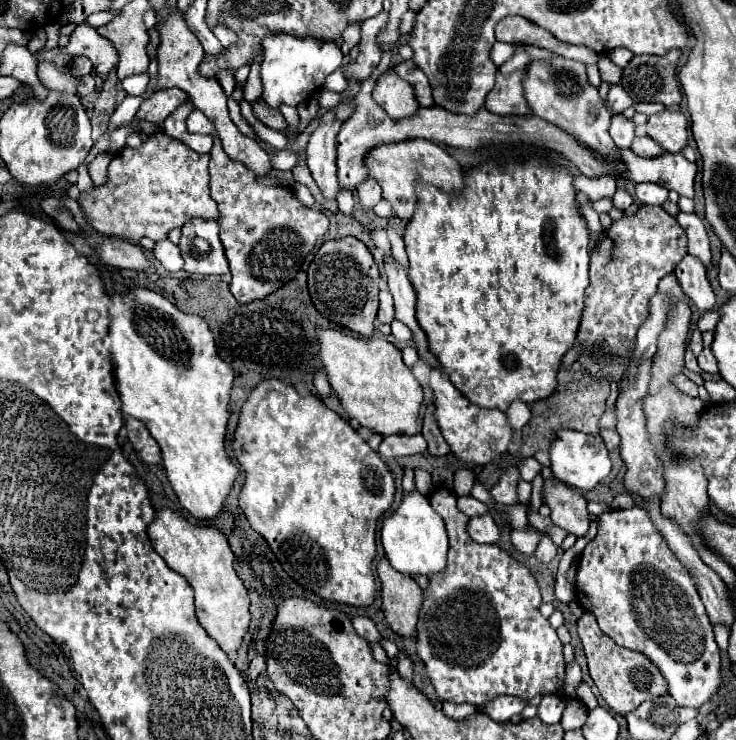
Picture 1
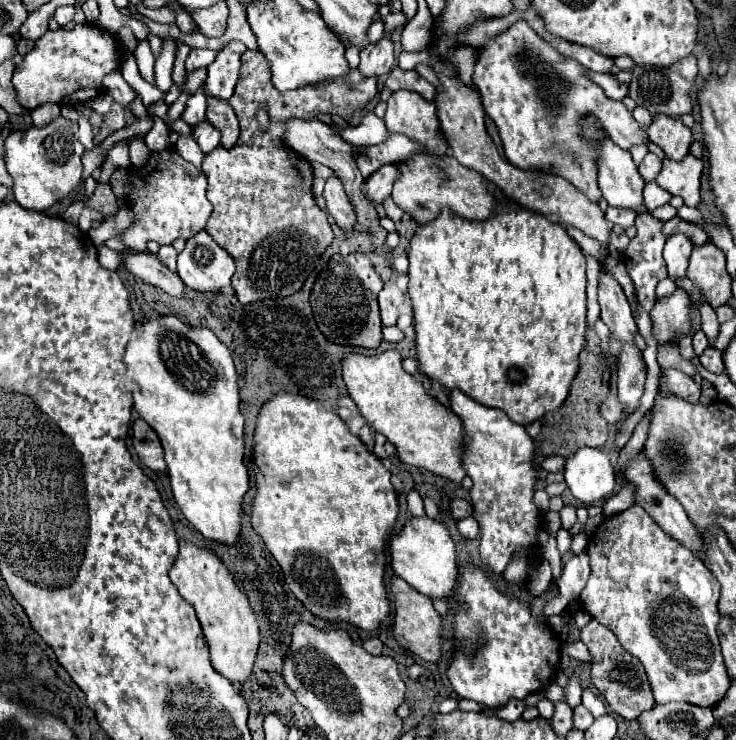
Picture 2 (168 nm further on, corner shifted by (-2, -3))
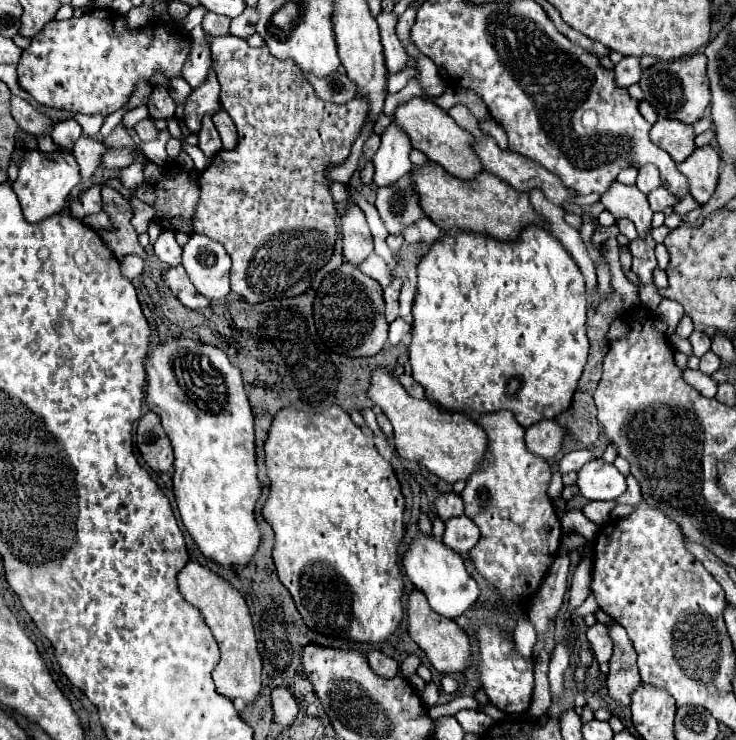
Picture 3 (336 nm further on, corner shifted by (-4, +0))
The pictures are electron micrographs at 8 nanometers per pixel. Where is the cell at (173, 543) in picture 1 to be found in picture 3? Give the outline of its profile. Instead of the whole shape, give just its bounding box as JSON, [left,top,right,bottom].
[176,559,262,703]

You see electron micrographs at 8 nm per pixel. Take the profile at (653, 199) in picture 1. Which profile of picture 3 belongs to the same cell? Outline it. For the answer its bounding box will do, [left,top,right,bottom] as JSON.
[648,187,676,211]

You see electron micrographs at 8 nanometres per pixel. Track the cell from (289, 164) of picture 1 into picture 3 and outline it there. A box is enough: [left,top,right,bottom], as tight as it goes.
[198,111,222,155]

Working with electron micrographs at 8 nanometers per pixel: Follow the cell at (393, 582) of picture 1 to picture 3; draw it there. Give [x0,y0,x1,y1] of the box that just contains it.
[408,589,470,673]

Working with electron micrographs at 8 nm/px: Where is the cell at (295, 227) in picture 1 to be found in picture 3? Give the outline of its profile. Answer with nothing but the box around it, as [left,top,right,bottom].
[194,35,370,303]

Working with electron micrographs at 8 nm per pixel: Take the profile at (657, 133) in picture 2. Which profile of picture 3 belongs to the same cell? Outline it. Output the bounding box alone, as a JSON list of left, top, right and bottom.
[650,119,694,163]

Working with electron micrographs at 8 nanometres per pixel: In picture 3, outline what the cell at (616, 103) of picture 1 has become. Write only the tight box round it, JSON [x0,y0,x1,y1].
[614,57,642,87]

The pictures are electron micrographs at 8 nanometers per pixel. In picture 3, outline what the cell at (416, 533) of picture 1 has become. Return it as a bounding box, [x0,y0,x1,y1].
[402,535,480,619]

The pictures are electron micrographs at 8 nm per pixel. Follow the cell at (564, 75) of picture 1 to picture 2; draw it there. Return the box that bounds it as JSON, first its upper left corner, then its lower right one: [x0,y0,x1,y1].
[582,118,644,214]

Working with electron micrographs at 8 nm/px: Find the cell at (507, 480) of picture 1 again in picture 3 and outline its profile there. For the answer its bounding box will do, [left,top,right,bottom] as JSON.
[462,411,562,603]

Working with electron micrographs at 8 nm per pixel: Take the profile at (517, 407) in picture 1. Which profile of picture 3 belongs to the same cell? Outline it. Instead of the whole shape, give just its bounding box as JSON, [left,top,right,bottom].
[526,419,564,459]

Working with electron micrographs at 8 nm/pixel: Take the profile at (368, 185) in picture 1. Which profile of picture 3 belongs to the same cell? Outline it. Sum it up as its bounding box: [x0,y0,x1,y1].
[374,123,412,187]

